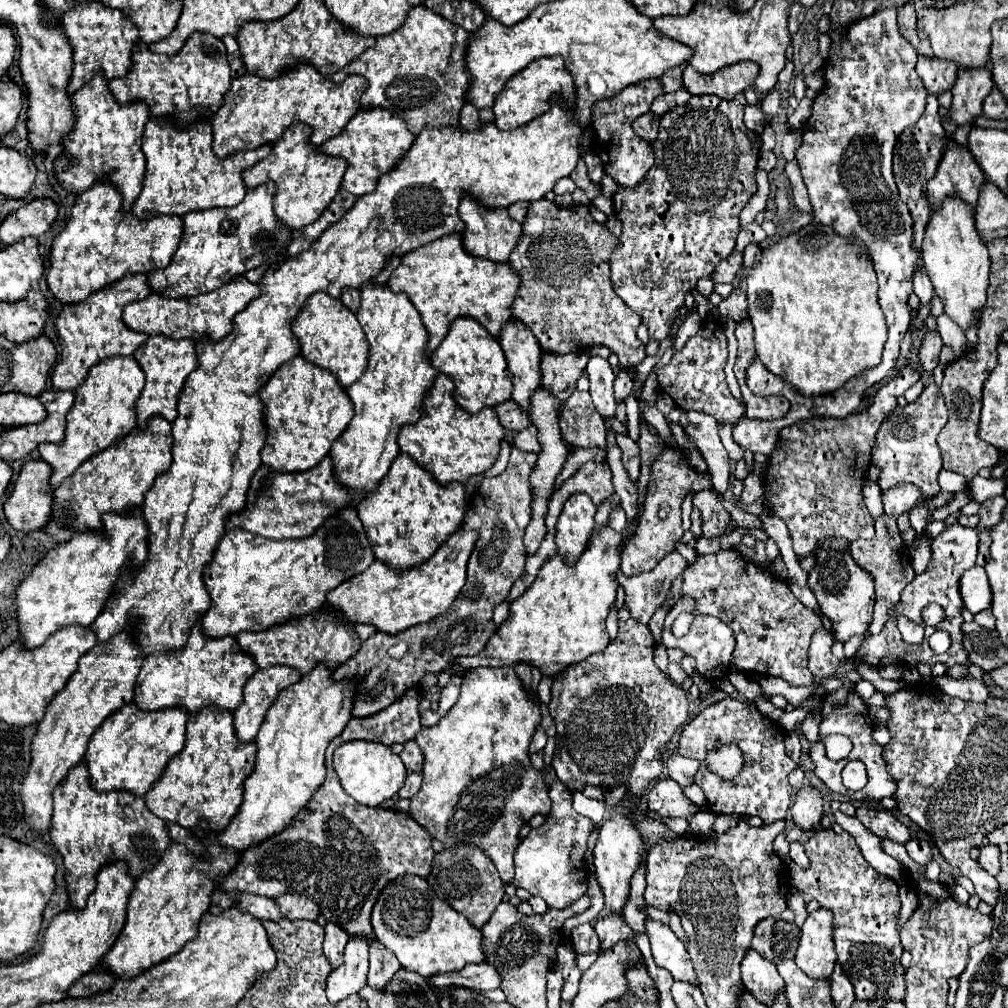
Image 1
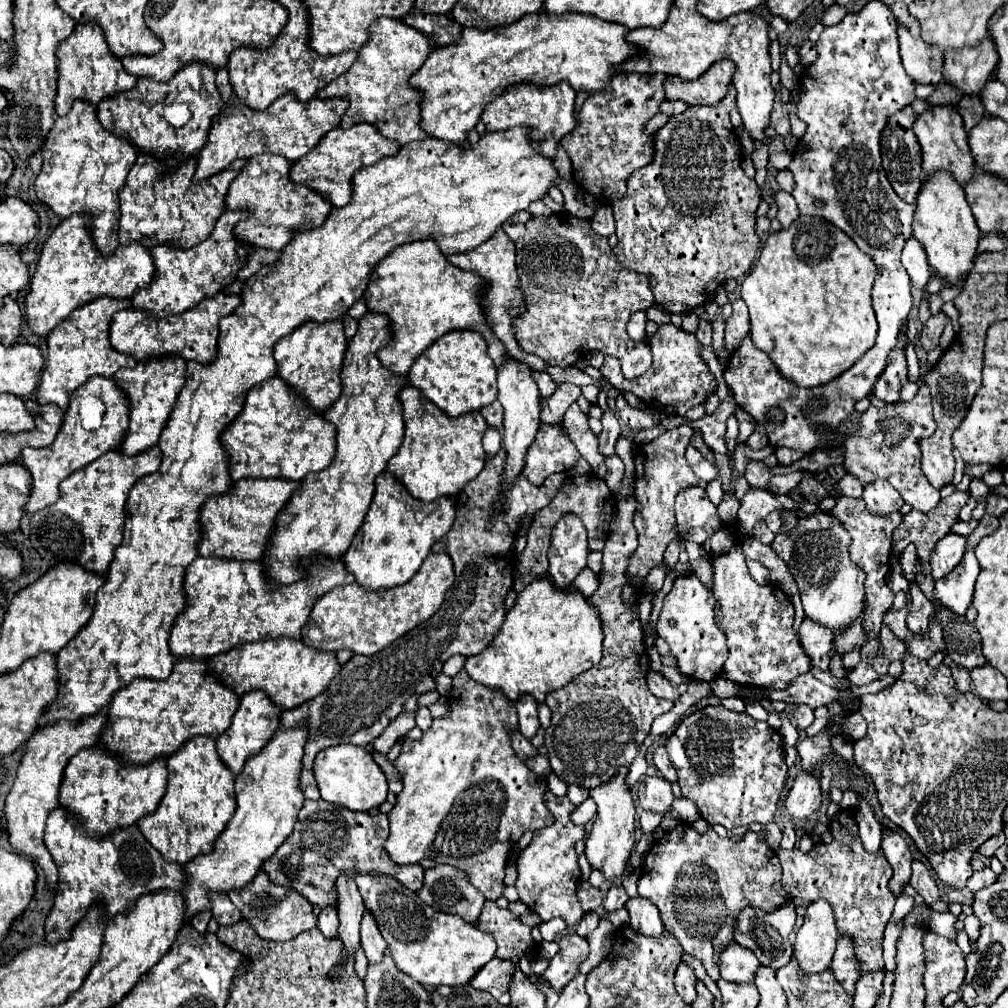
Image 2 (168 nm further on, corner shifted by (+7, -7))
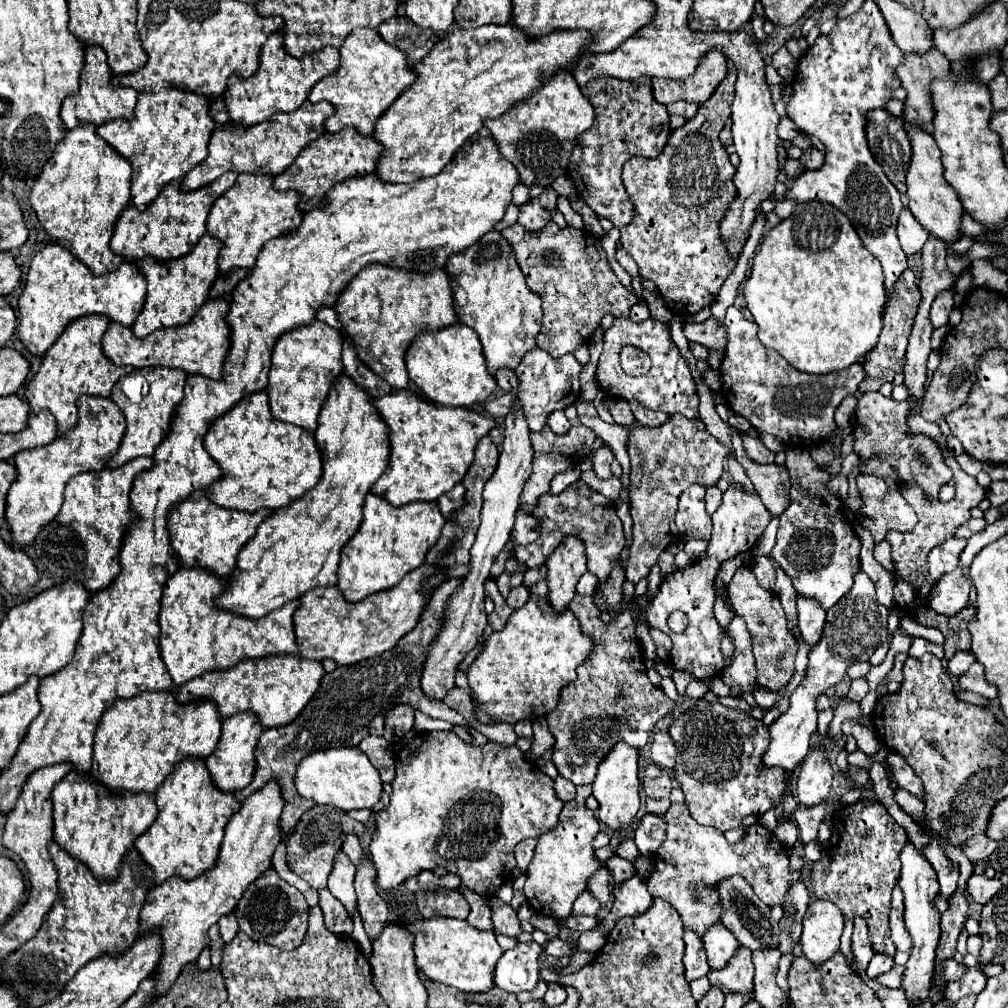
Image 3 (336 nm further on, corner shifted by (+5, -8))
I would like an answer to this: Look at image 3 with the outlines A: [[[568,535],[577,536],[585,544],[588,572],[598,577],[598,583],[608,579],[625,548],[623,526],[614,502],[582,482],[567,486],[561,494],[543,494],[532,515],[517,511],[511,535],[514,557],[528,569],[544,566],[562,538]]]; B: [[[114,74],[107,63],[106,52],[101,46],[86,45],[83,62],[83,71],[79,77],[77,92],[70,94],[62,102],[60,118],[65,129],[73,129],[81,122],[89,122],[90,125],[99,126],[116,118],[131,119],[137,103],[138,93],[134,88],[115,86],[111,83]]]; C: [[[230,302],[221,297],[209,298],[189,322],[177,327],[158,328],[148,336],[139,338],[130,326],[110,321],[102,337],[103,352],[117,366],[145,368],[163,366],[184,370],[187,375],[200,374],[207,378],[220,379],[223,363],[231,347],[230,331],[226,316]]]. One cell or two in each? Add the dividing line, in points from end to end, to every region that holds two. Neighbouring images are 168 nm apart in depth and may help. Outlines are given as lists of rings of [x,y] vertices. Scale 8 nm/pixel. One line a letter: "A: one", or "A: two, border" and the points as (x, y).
A: two, border (532, 515), (539, 526), (536, 540), (513, 547)
B: one
C: one

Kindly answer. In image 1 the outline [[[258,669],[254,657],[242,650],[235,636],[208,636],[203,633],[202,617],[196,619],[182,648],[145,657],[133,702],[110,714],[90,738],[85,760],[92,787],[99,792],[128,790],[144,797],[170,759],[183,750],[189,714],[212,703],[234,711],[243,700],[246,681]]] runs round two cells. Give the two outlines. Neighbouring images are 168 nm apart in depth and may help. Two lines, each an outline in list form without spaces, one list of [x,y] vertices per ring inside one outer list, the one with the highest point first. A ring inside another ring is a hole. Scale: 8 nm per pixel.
[[[200,617],[188,631],[182,648],[160,650],[145,657],[135,682],[133,701],[147,711],[182,707],[194,714],[212,703],[234,711],[243,700],[246,681],[258,669],[254,657],[242,650],[235,636],[214,638],[204,634]]]
[[[130,702],[110,714],[96,729],[86,750],[91,785],[99,792],[128,790],[140,797],[166,769],[166,764],[185,746],[189,713],[182,707],[158,711],[141,710]]]

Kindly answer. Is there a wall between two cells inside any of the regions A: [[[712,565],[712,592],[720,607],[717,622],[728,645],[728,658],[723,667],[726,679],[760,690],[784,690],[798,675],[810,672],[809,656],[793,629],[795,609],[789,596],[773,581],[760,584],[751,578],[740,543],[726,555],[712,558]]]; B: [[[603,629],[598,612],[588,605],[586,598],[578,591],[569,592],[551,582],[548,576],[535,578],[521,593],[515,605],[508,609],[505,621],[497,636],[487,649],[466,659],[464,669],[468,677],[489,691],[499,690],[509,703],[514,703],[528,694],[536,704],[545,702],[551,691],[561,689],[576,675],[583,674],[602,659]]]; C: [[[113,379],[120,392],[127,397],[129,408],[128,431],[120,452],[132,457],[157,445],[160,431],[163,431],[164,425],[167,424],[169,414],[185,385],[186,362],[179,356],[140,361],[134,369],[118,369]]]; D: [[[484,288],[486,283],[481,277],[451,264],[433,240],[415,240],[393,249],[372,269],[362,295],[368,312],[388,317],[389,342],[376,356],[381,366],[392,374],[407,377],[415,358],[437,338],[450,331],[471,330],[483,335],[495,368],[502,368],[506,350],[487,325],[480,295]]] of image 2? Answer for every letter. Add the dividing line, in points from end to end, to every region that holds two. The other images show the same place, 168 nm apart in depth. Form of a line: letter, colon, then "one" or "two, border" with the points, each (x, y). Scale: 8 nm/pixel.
A: one
B: one
C: one
D: one

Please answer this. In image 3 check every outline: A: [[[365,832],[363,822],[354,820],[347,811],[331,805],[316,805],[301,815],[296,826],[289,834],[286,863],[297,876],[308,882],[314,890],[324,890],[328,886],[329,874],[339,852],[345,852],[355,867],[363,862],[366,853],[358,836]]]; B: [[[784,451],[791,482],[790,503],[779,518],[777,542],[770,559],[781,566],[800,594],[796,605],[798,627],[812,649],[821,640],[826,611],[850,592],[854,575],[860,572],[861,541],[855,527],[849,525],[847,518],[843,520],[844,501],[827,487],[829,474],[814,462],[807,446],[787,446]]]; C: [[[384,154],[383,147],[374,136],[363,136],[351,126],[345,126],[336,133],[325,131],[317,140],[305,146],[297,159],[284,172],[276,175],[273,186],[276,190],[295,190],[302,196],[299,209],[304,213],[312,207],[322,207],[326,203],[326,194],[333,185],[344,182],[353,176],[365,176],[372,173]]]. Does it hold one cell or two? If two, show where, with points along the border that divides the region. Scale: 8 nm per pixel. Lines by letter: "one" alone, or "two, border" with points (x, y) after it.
A: two, border (357, 836), (349, 833), (344, 838), (342, 850)
B: two, border (799, 595), (814, 599), (825, 611)
C: one

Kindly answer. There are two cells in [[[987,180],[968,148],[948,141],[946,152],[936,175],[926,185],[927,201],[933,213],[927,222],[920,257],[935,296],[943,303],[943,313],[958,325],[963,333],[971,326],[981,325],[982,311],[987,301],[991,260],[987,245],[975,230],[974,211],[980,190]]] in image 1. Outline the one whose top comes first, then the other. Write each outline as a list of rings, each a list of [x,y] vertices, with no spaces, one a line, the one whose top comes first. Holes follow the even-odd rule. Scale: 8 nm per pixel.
[[[950,140],[936,175],[926,185],[930,209],[936,212],[951,197],[957,197],[971,209],[976,209],[980,190],[986,182],[984,173],[968,148],[957,146]]]
[[[957,197],[943,202],[927,222],[920,257],[935,296],[943,303],[943,313],[958,325],[963,333],[971,326],[981,325],[982,311],[987,301],[991,260],[987,245],[975,230],[974,211]]]

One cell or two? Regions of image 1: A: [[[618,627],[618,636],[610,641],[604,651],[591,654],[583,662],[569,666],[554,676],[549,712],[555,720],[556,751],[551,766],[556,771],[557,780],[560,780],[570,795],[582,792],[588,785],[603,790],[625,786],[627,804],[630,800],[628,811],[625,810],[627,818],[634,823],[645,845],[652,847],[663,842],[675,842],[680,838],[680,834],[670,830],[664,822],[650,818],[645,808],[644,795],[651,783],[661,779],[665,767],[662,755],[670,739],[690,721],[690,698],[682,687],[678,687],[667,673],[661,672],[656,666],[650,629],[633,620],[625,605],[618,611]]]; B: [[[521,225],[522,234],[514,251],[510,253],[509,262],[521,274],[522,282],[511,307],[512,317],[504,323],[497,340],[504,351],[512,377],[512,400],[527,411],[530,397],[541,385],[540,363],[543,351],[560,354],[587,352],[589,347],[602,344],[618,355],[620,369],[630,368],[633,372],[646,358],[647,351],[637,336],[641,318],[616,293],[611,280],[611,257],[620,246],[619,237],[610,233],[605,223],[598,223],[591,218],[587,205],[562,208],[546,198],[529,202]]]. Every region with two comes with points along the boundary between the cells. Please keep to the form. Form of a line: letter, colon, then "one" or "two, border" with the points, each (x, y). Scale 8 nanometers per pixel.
A: one
B: two, border (512, 317), (519, 319), (529, 329), (543, 350)

